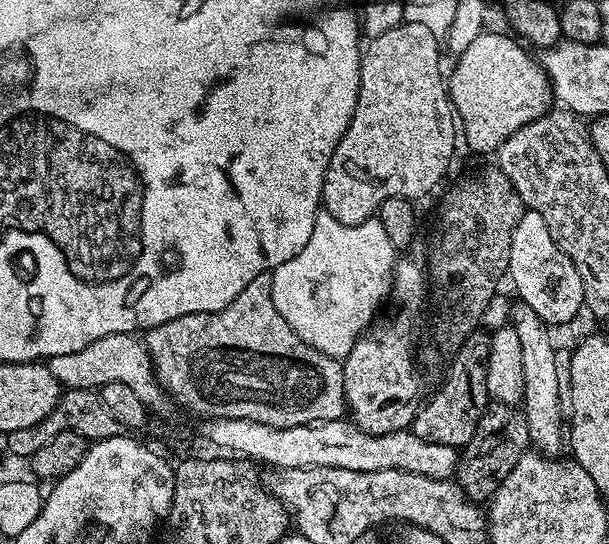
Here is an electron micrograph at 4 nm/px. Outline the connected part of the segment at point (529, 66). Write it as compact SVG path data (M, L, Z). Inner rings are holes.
M490 30L483 31L467 47L467 50L458 55L457 64L447 78L450 103L458 119L463 120L465 140L468 146L479 154L496 153L502 142L511 134L529 125L535 118L544 116L553 104L552 85L549 83L544 67L530 58L518 39L509 36Z

